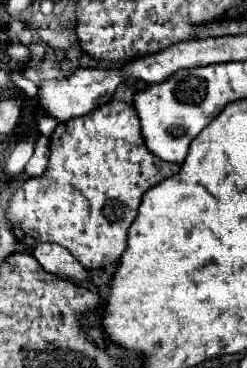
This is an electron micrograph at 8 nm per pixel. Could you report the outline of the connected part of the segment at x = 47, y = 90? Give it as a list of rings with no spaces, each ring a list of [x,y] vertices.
[[[78,68],[66,78],[60,80],[40,80],[38,82],[38,106],[44,110],[44,114],[52,116],[58,122],[68,122],[70,118],[84,116],[98,106],[110,102],[116,86],[120,84],[120,72],[118,70],[102,70],[102,68]]]

